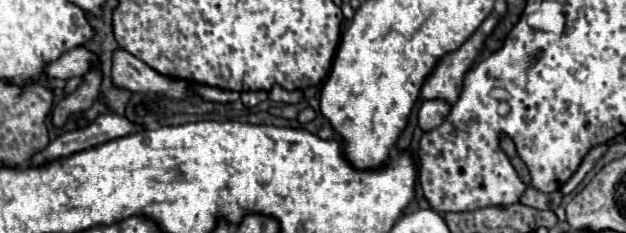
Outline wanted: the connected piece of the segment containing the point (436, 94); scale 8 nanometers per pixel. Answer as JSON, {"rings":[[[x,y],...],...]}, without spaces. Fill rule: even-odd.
{"rings":[[[488,16],[480,28],[456,50],[446,54],[434,68],[434,72],[428,76],[428,80],[422,86],[422,98],[424,100],[444,100],[454,104],[462,90],[462,78],[464,72],[474,64],[478,50],[484,44],[484,38],[492,32],[496,26],[496,16]]]}

